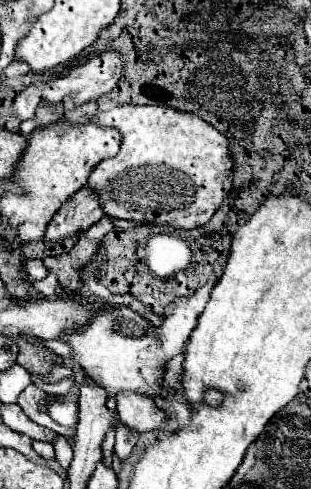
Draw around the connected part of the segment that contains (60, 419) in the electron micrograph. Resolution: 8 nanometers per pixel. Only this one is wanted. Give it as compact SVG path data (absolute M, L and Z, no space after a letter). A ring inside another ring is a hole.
M78 386L64 394L62 400L52 400L48 404L48 414L62 426L76 426L78 422Z

